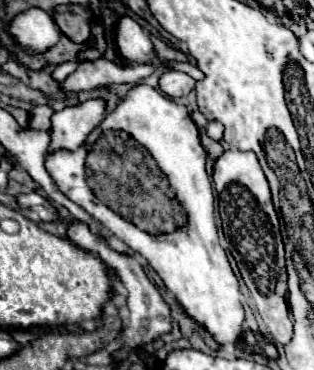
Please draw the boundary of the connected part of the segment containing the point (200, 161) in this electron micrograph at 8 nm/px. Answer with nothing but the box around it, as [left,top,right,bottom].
[46,85,244,345]

